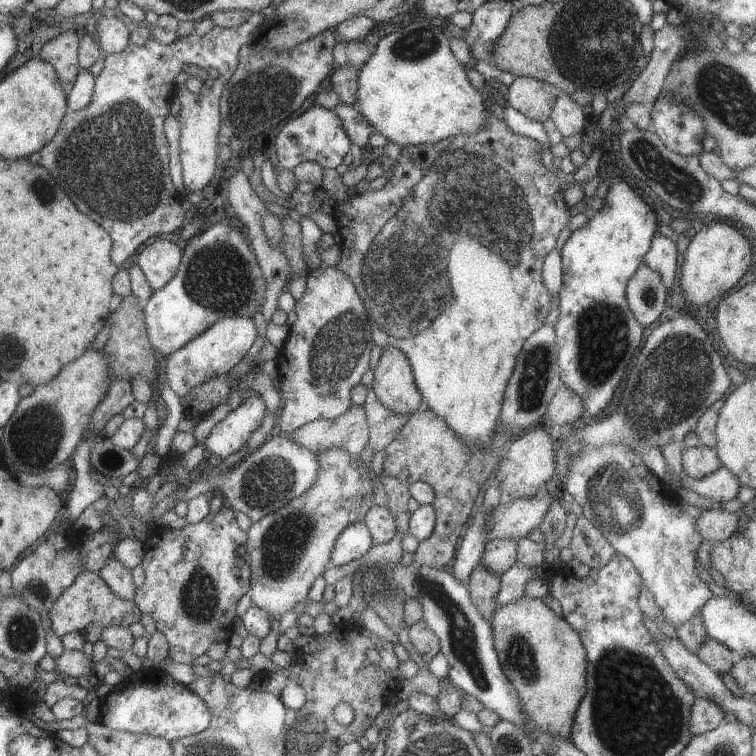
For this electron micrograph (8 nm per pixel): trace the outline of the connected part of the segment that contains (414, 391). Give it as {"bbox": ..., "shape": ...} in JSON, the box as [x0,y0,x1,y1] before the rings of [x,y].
{"bbox":[372,347,425,416],"shape":[[[384,347],[373,375],[372,388],[390,412],[406,416],[425,407],[409,358],[399,348]]]}

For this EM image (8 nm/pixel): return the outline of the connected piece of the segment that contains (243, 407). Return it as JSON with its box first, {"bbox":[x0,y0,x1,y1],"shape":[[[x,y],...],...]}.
{"bbox":[205,394,267,460],"shape":[[[259,394],[245,396],[238,407],[214,425],[205,441],[205,452],[221,460],[238,452],[260,426],[266,411],[267,405]]]}

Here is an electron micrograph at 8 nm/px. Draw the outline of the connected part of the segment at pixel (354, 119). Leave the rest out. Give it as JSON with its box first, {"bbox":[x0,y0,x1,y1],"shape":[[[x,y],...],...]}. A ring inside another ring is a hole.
{"bbox":[332,103,375,148],"shape":[[[338,103],[334,106],[332,112],[336,114],[336,118],[340,122],[343,122],[344,130],[346,130],[352,144],[356,144],[360,148],[368,148],[368,140],[375,130],[366,122],[366,118],[362,118],[357,107]]]}

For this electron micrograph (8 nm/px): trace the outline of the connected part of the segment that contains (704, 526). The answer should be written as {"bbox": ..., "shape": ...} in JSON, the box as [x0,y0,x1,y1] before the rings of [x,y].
{"bbox":[696,509,738,542],"shape":[[[711,509],[702,511],[696,522],[702,539],[718,542],[730,538],[736,532],[738,519],[738,514]]]}

